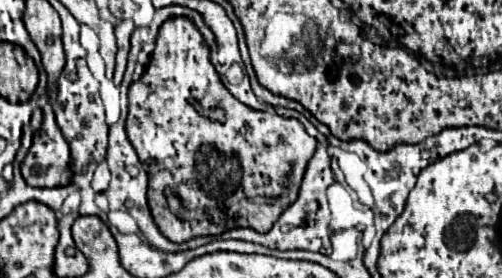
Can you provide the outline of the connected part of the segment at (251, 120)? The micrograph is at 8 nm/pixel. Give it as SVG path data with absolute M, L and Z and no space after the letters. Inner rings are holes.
M171 17L159 27L155 51L145 67L145 73L139 81L133 81L129 85L129 115L125 123L125 133L149 175L147 199L153 221L159 227L159 231L173 243L183 243L199 235L221 235L223 231L235 227L249 227L257 233L267 233L287 207L269 203L275 197L279 197L285 187L291 191L299 189L307 163L319 145L319 141L305 131L301 121L283 119L277 113L257 111L237 101L221 83L219 73L215 75L215 67L209 59L209 47L205 45L205 39L199 33L199 29L187 17ZM191 99L197 99L201 105L221 105L225 109L225 121L219 123L201 115L191 105ZM263 173L273 177L259 179L259 175ZM165 187L171 187L173 193L179 197L181 207L185 211L195 211L197 217L183 221L177 219L167 207Z

